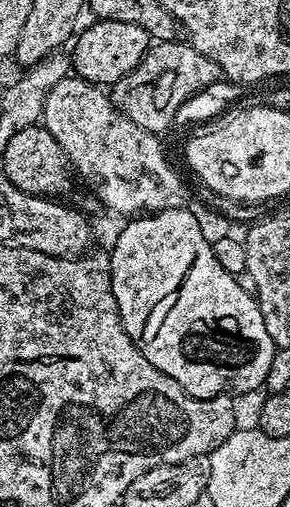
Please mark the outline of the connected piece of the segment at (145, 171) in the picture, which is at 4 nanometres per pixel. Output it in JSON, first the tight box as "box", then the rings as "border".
{"box":[42,77,189,217],"border":[[[69,77],[58,81],[44,102],[42,125],[58,141],[68,162],[76,167],[92,182],[96,195],[112,211],[121,211],[124,217],[132,217],[137,213],[165,211],[171,207],[183,207],[189,201],[188,187],[184,179],[172,168],[170,160],[164,156],[164,147],[160,144],[159,134],[134,125],[123,113],[117,111],[109,92],[103,86],[87,83],[79,77]]]}

